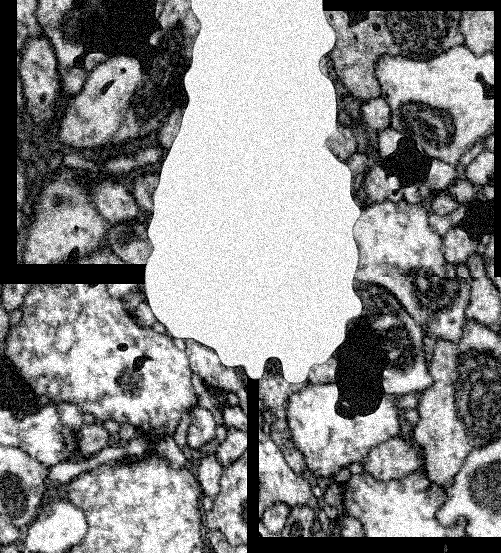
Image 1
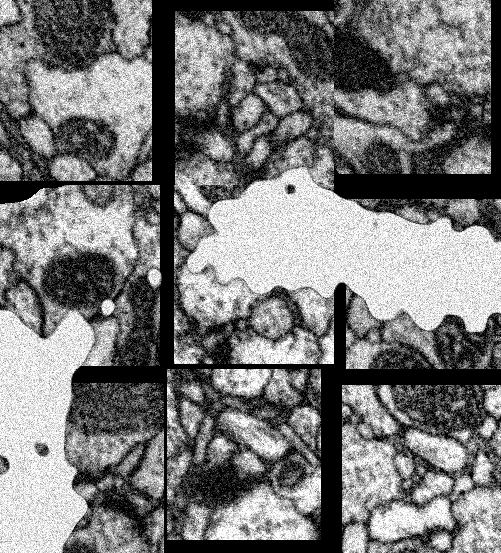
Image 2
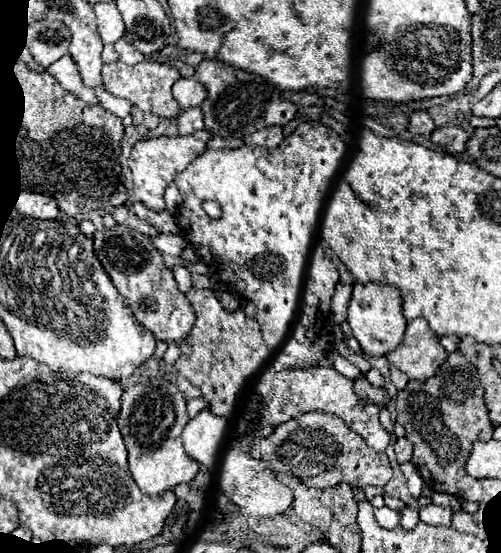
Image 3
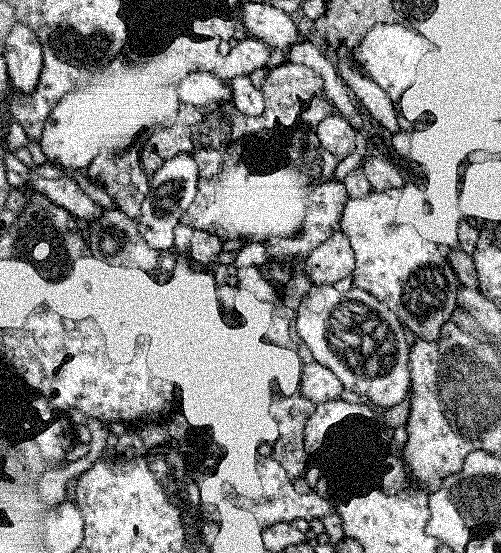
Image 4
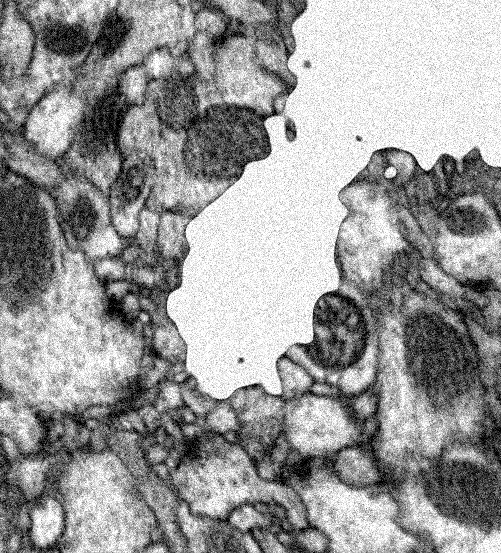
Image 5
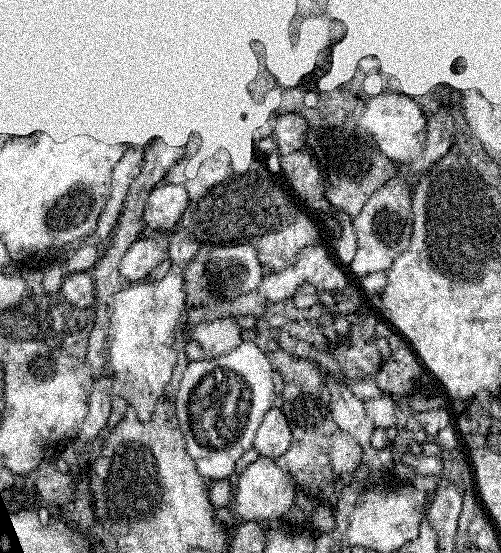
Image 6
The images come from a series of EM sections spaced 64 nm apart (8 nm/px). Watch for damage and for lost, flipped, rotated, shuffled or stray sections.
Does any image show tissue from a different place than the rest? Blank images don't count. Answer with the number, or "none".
3

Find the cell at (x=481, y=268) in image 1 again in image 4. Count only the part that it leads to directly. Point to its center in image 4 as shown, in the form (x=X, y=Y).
(x=468, y=238)

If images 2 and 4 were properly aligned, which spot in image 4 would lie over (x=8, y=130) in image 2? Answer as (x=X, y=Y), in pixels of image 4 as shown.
(x=349, y=96)

